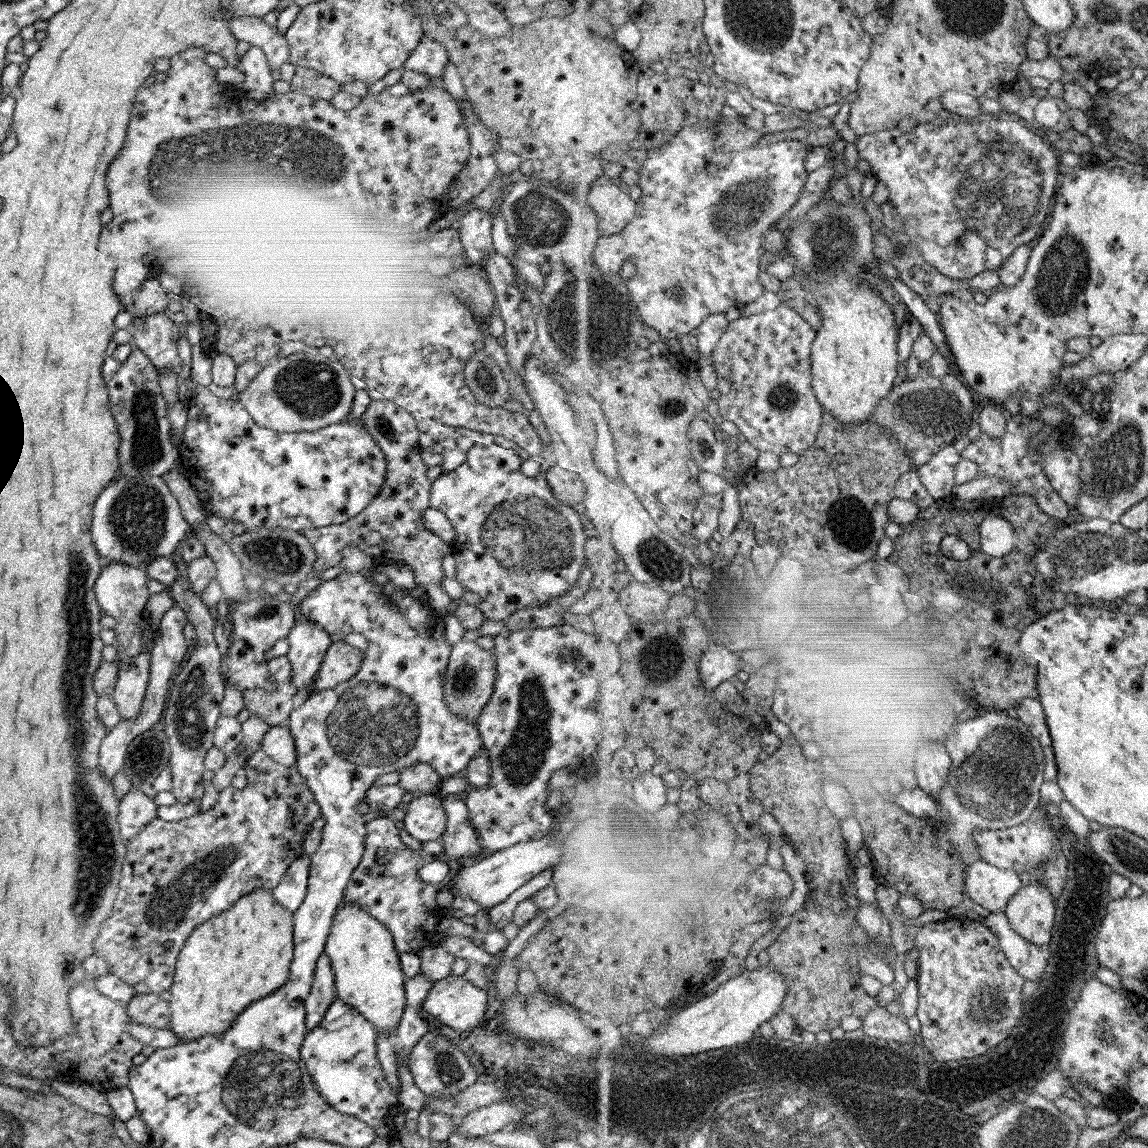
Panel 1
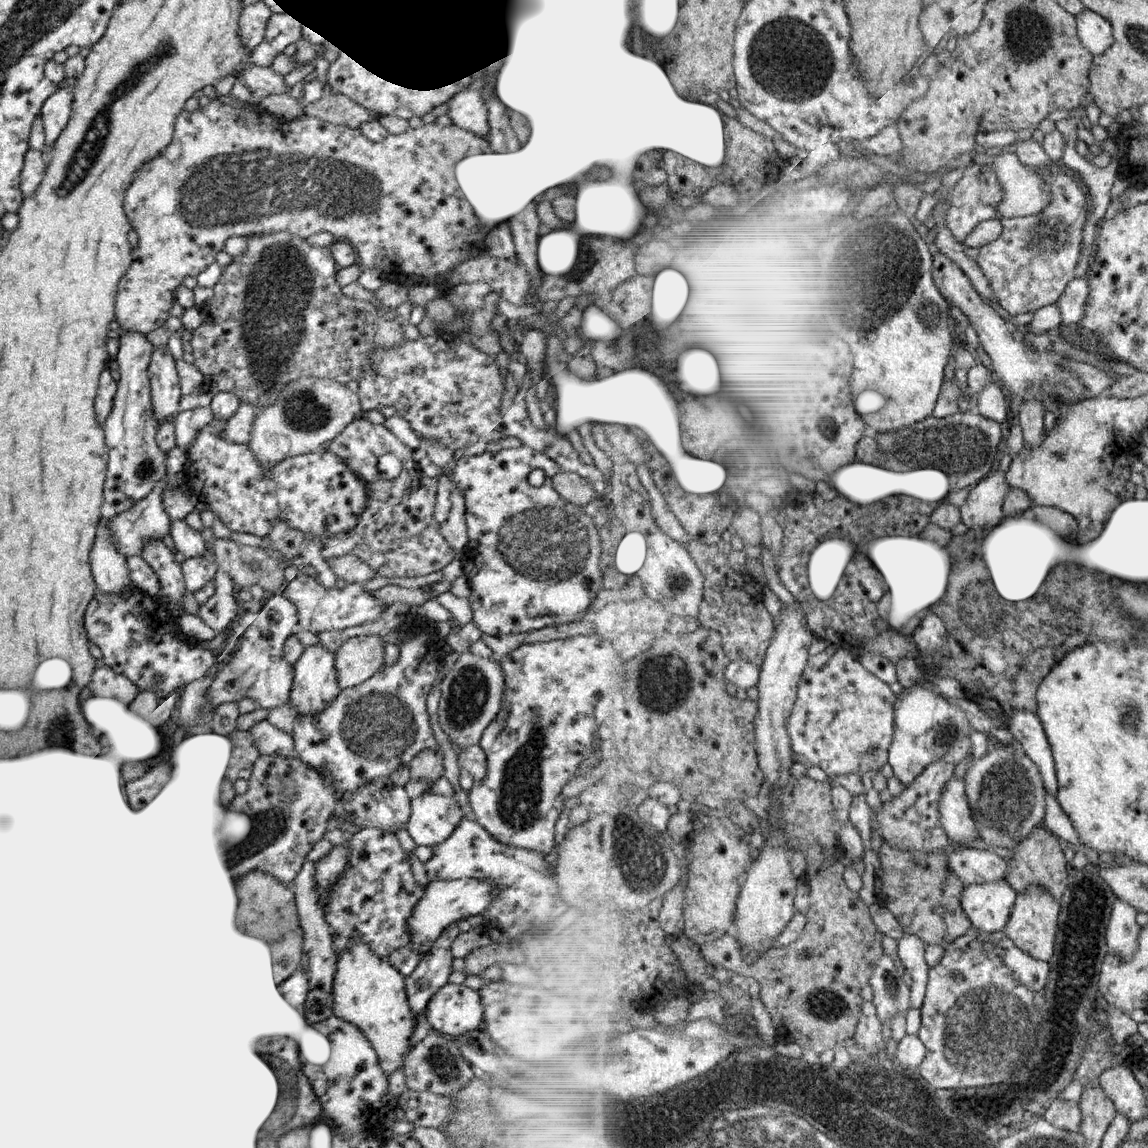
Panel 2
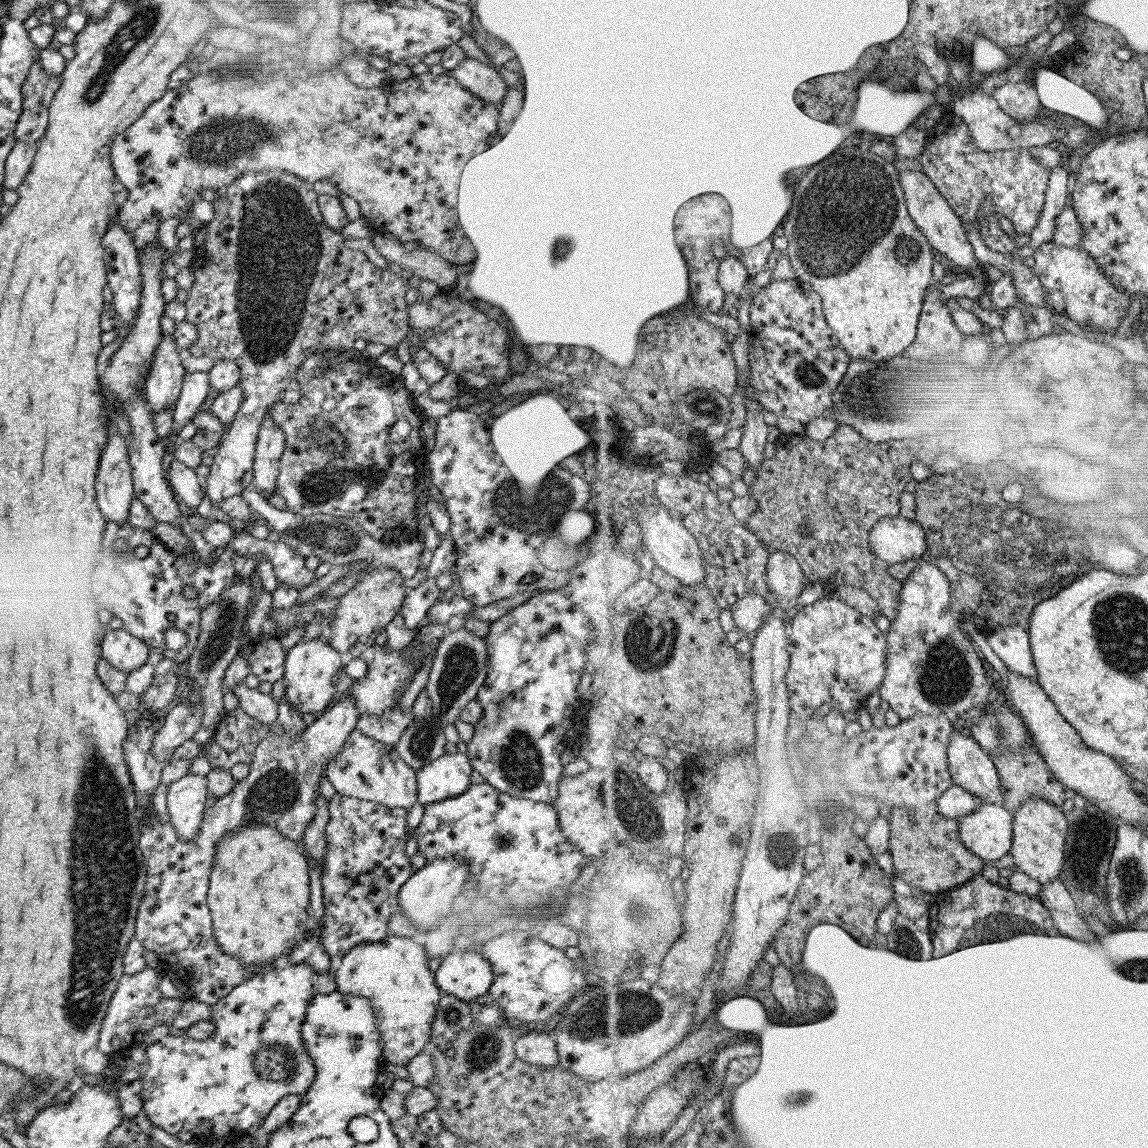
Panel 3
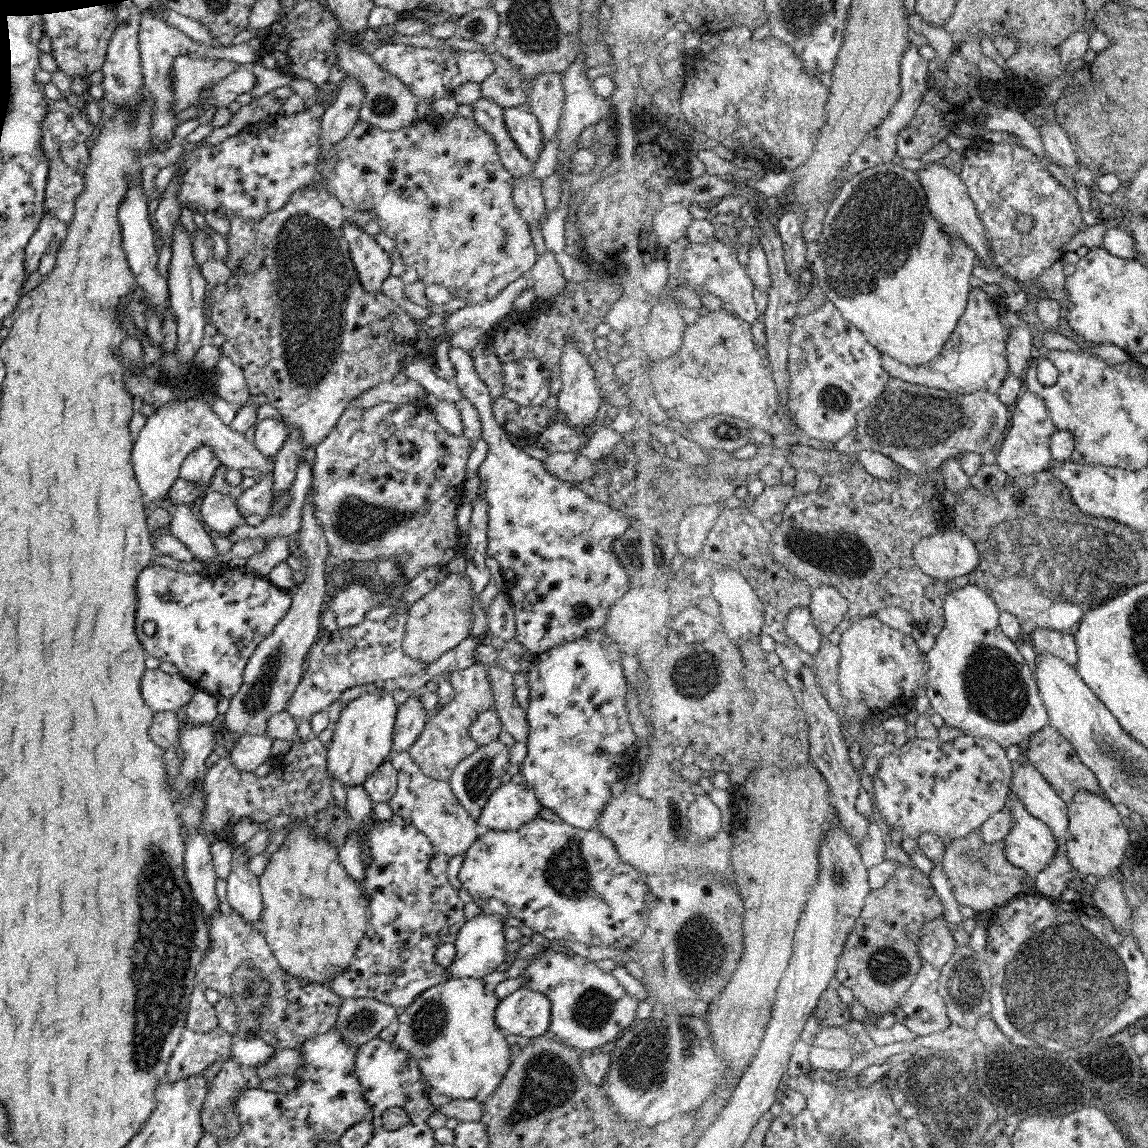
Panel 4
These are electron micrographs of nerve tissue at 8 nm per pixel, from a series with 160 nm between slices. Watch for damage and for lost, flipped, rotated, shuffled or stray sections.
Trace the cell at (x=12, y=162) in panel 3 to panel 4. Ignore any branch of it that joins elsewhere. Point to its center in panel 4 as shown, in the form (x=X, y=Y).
(x=50, y=233)

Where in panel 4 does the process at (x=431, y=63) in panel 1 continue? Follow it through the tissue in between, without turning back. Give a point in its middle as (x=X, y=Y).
(x=524, y=129)

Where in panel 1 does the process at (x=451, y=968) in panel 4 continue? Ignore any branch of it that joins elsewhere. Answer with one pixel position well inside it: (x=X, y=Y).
(x=491, y=881)

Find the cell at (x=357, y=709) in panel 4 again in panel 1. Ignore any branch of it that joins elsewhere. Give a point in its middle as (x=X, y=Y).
(x=308, y=644)

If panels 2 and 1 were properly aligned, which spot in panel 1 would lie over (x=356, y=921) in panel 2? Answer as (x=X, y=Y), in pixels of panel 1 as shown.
(x=356, y=918)

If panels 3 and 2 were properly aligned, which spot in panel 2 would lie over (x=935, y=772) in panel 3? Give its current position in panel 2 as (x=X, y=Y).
(x=934, y=834)

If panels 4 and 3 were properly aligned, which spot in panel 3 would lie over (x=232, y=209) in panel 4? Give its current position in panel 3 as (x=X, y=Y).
(x=201, y=165)

